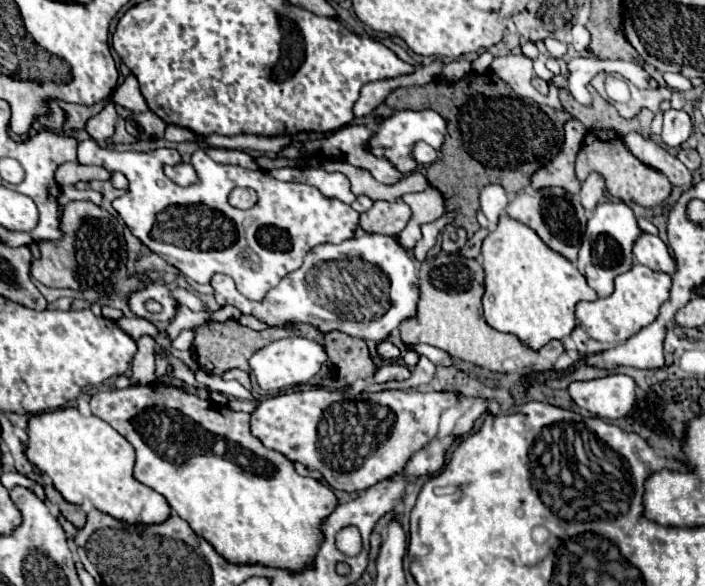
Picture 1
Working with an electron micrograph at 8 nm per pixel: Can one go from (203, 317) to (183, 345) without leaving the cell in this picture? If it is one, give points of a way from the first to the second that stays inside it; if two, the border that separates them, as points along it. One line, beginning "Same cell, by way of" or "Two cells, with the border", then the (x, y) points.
Two cells, with the border (169, 343), (176, 339), (176, 337), (178, 337), (178, 335), (183, 330), (193, 330)

